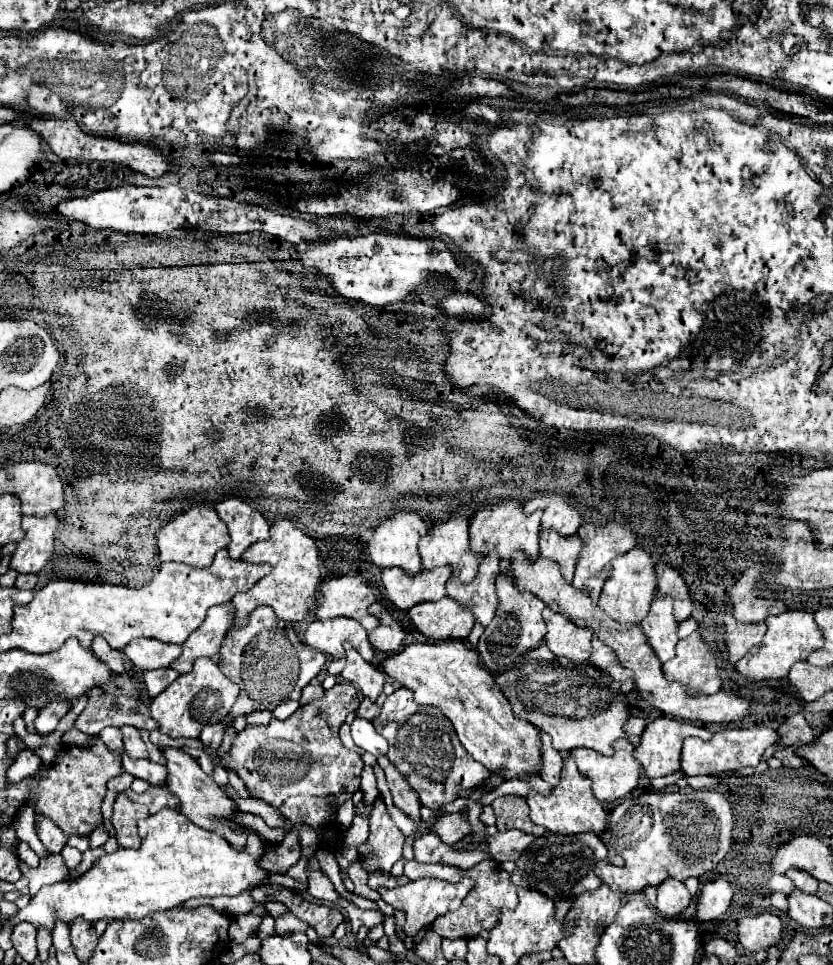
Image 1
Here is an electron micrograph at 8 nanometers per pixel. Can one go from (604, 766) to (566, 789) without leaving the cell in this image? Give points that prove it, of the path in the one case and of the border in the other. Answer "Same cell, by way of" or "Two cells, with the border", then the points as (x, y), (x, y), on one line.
Two cells, with the border (565, 755), (574, 758), (578, 771), (583, 776), (592, 780), (594, 797), (603, 804)

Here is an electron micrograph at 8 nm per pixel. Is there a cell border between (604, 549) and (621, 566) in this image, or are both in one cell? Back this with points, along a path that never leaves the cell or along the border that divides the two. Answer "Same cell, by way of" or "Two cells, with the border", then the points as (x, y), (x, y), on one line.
Two cells, with the border (597, 604), (607, 572), (611, 567), (610, 563), (617, 556), (623, 555), (635, 548)

